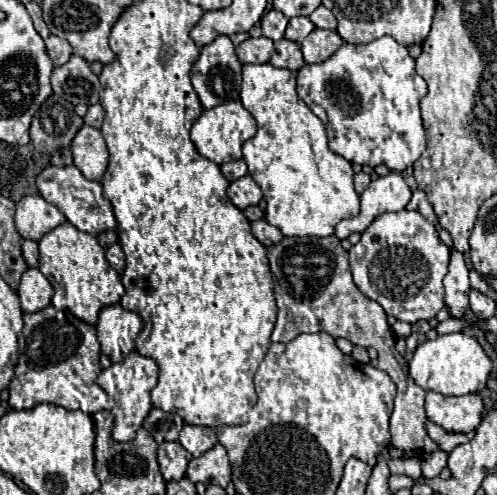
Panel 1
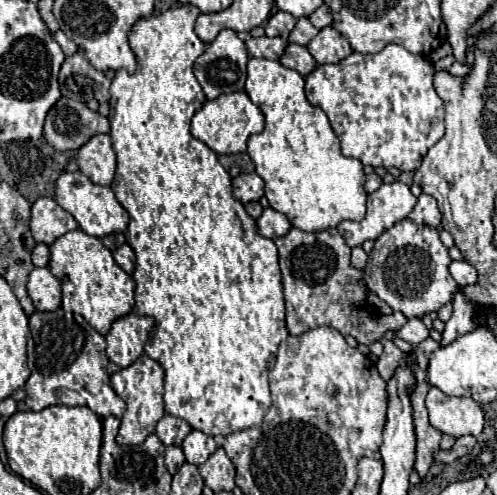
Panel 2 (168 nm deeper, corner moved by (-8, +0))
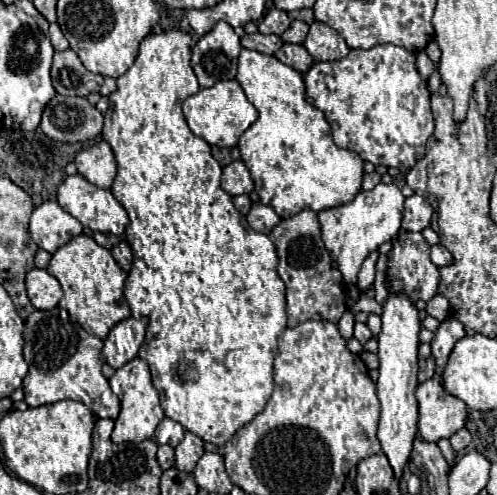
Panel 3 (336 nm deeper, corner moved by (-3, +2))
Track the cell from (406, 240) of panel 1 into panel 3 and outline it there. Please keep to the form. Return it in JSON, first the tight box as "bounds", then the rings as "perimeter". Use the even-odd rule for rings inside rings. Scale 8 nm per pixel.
{"bounds":[385,230,439,302],"perimeter":[[[401,230],[401,244],[395,238],[393,246],[387,254],[387,268],[385,268],[385,284],[391,294],[405,294],[411,302],[429,302],[439,290],[439,268],[431,262],[431,246],[423,238],[421,232],[407,232]]]}

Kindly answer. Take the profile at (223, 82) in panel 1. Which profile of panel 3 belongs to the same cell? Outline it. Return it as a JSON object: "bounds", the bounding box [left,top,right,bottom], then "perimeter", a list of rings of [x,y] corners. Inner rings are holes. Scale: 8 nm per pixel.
{"bounds":[191,22,241,88],"perimeter":[[[227,22],[215,24],[211,32],[201,36],[191,56],[191,68],[195,70],[199,86],[211,88],[221,80],[235,80],[241,48],[239,36]]]}

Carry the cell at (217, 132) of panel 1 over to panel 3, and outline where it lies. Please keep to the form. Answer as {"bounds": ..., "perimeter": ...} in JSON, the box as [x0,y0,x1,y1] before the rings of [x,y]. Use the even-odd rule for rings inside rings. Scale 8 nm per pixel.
{"bounds":[183,80,257,148],"perimeter":[[[221,80],[219,84],[189,96],[183,102],[183,114],[195,136],[203,138],[211,146],[223,146],[223,148],[237,146],[239,136],[257,120],[257,110],[245,98],[245,92],[237,80]]]}

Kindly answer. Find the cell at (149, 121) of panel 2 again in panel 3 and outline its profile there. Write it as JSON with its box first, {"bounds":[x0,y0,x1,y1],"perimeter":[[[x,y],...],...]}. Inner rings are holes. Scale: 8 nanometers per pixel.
{"bounds":[103,28,287,446],"perimeter":[[[169,28],[169,30],[161,30],[161,32],[149,32],[143,40],[141,40],[141,44],[139,44],[139,56],[137,56],[137,60],[135,60],[135,64],[127,70],[127,74],[123,74],[123,76],[119,76],[117,78],[117,90],[113,92],[113,94],[109,94],[109,110],[111,110],[111,128],[103,128],[103,140],[105,142],[109,142],[109,146],[113,148],[113,154],[115,154],[115,160],[117,160],[117,176],[115,176],[115,182],[113,182],[113,186],[111,186],[111,192],[113,192],[113,196],[117,198],[117,202],[127,210],[127,214],[129,214],[129,226],[127,226],[127,230],[125,230],[125,240],[129,242],[129,246],[131,246],[131,250],[133,250],[133,268],[131,268],[131,272],[129,272],[129,278],[125,280],[125,298],[127,298],[127,302],[129,302],[129,308],[131,311],[131,316],[134,317],[134,314],[145,314],[147,318],[149,318],[149,326],[147,326],[147,334],[145,334],[145,342],[141,344],[141,350],[139,350],[139,358],[143,358],[147,364],[149,364],[149,368],[151,368],[151,376],[153,376],[153,384],[155,384],[155,388],[159,390],[159,398],[161,398],[161,408],[163,408],[163,412],[165,412],[165,416],[169,416],[171,420],[175,420],[175,422],[179,422],[185,430],[189,430],[189,432],[193,432],[193,434],[197,434],[199,438],[203,438],[205,442],[211,442],[211,444],[217,444],[217,446],[223,446],[239,428],[243,428],[245,424],[249,424],[259,412],[263,412],[263,408],[265,408],[265,404],[267,404],[267,400],[271,398],[271,392],[273,392],[273,358],[275,358],[275,354],[277,354],[277,336],[287,328],[287,316],[285,316],[285,284],[283,284],[283,280],[279,278],[279,274],[277,274],[277,254],[275,254],[275,246],[273,246],[273,242],[269,240],[269,236],[267,234],[261,234],[261,232],[255,232],[249,224],[247,224],[247,220],[235,210],[235,206],[233,206],[233,200],[231,200],[231,196],[221,188],[221,166],[219,166],[219,162],[211,156],[211,146],[203,140],[203,138],[199,138],[199,136],[195,136],[191,130],[189,130],[189,126],[187,126],[187,122],[185,122],[185,116],[183,116],[183,112],[181,112],[181,104],[183,104],[183,100],[185,98],[189,98],[191,94],[197,94],[199,92],[199,84],[197,84],[197,78],[195,78],[195,72],[193,72],[193,68],[189,66],[189,62],[191,62],[191,36],[187,34],[187,32],[183,32],[181,28]]]}

